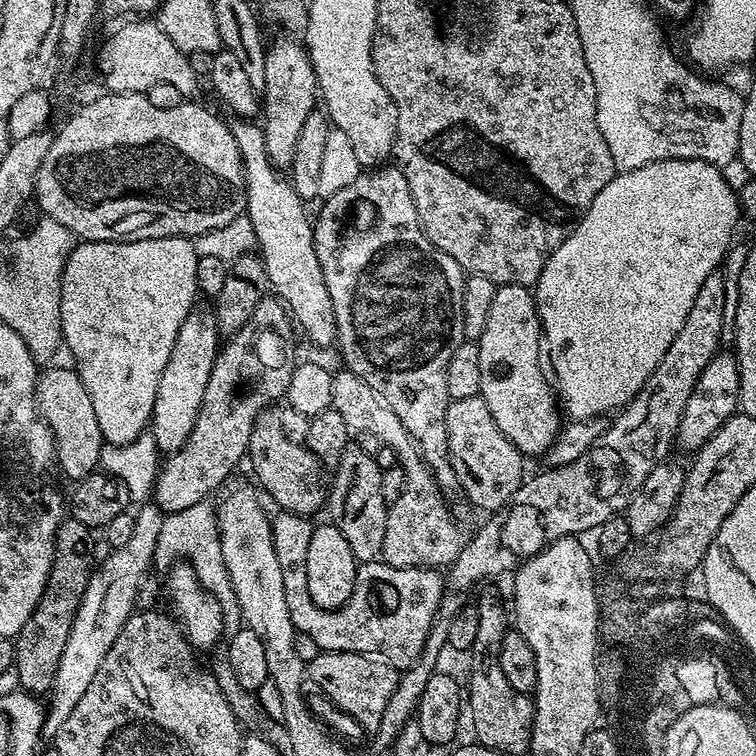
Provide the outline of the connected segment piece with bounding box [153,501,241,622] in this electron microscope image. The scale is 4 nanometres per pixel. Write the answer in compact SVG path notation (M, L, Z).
M209 501L190 506L189 509L167 513L164 517L161 533L158 536L158 545L155 547L153 563L162 570L169 569L178 561L184 561L192 567L196 580L208 595L216 599L221 612L227 621L241 621L241 612L238 610L237 599L234 598L233 587L230 586L229 574L221 556L221 542L216 526L216 510Z

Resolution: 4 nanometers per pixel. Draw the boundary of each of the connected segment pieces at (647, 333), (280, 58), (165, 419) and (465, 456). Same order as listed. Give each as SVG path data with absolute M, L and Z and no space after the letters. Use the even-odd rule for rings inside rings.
M659 160L646 166L638 166L638 170L617 172L613 180L602 186L602 194L594 198L590 210L586 210L586 214L580 219L580 225L564 239L558 250L554 250L554 254L550 254L534 286L534 295L543 339L547 343L549 340L557 348L556 361L552 364L553 370L556 371L554 388L562 401L563 411L567 415L569 412L573 421L589 420L595 416L607 417L608 412L615 413L623 409L624 405L640 393L658 362L662 362L666 350L670 350L670 342L674 342L678 330L682 330L682 322L686 322L686 314L690 314L690 306L698 295L702 282L706 282L706 278L710 278L710 274L723 265L729 248L734 244L732 235L736 232L736 223L742 220L742 213L737 189L731 188L727 178L720 172L723 171L717 165L701 160Z
M280 34L276 41L267 45L266 82L262 89L262 127L266 138L266 154L270 162L281 170L292 167L294 150L298 147L298 137L306 118L318 104L318 81L312 60L308 57L305 45L291 40L291 35Z
M193 306L182 326L178 326L178 338L174 338L170 359L162 370L162 382L158 382L158 390L154 394L150 431L156 449L162 454L171 454L186 446L186 438L190 438L190 430L194 430L194 422L206 394L206 382L210 382L210 370L214 370L216 356L222 347L215 311L211 307L200 307Z
M480 395L458 398L449 403L446 410L446 434L452 465L460 479L459 491L468 495L474 507L488 512L484 514L496 514L507 508L510 498L514 498L526 479L526 460L510 442L510 438L498 430L498 425Z

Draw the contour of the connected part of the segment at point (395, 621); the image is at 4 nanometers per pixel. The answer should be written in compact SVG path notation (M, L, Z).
M283 510L275 514L277 516L271 517L274 554L278 554L278 566L282 566L282 590L286 594L290 622L296 627L297 633L310 637L320 647L321 652L362 652L365 656L384 660L397 670L411 668L418 654L422 654L422 646L426 646L426 634L430 634L430 626L444 593L445 577L434 568L395 568L385 564L383 559L371 560L369 564L360 564L357 567L354 590L348 601L342 607L327 612L324 608L314 606L314 598L310 598L306 578L306 557L313 521L309 517L294 516Z

